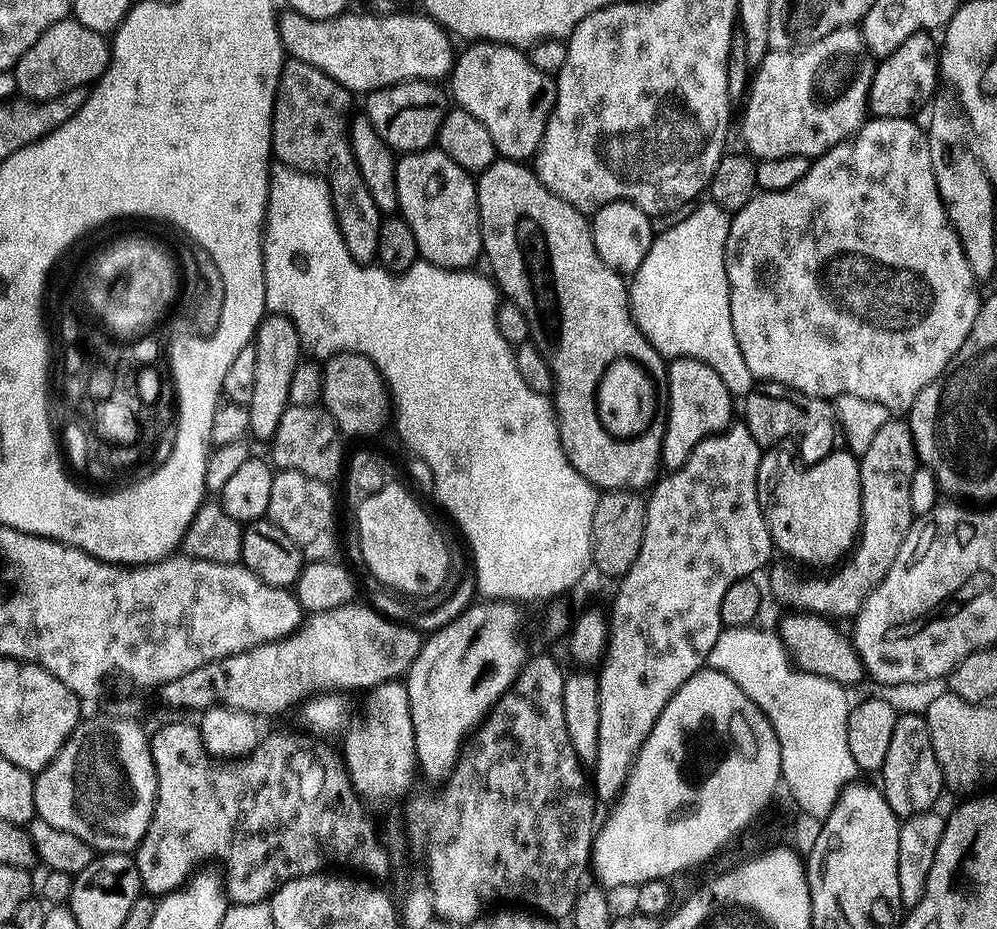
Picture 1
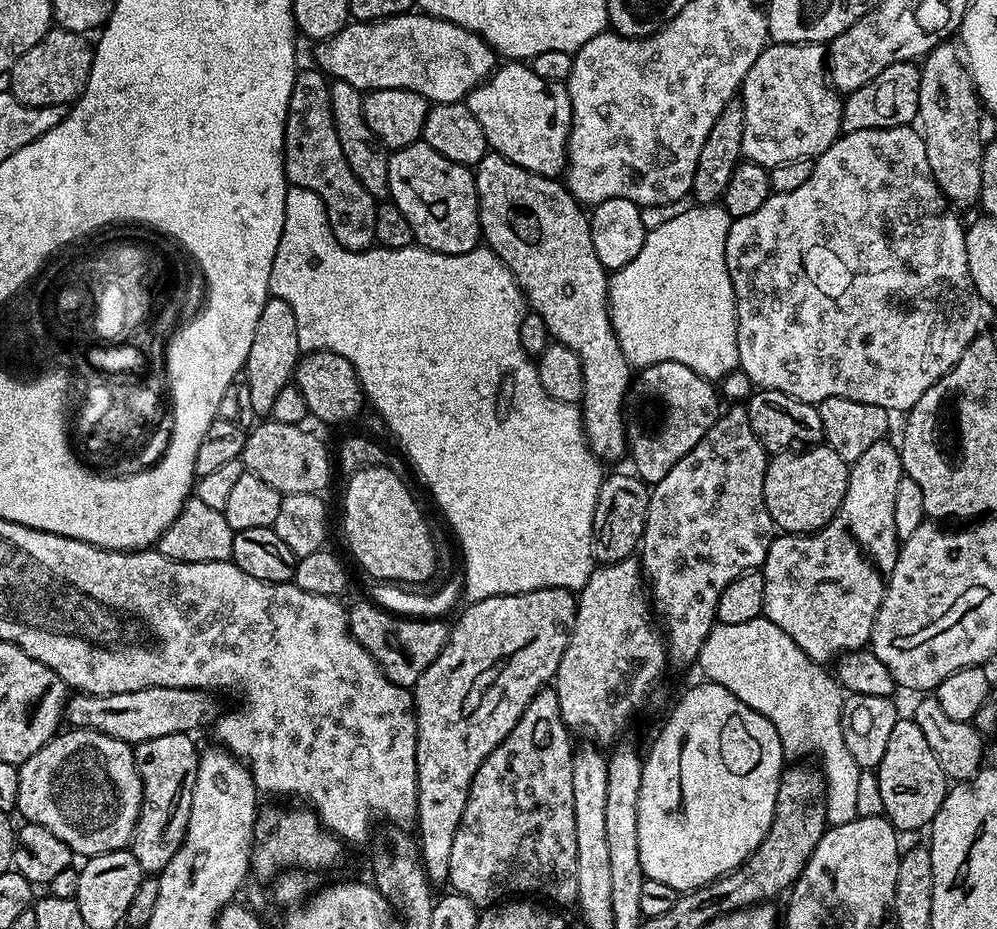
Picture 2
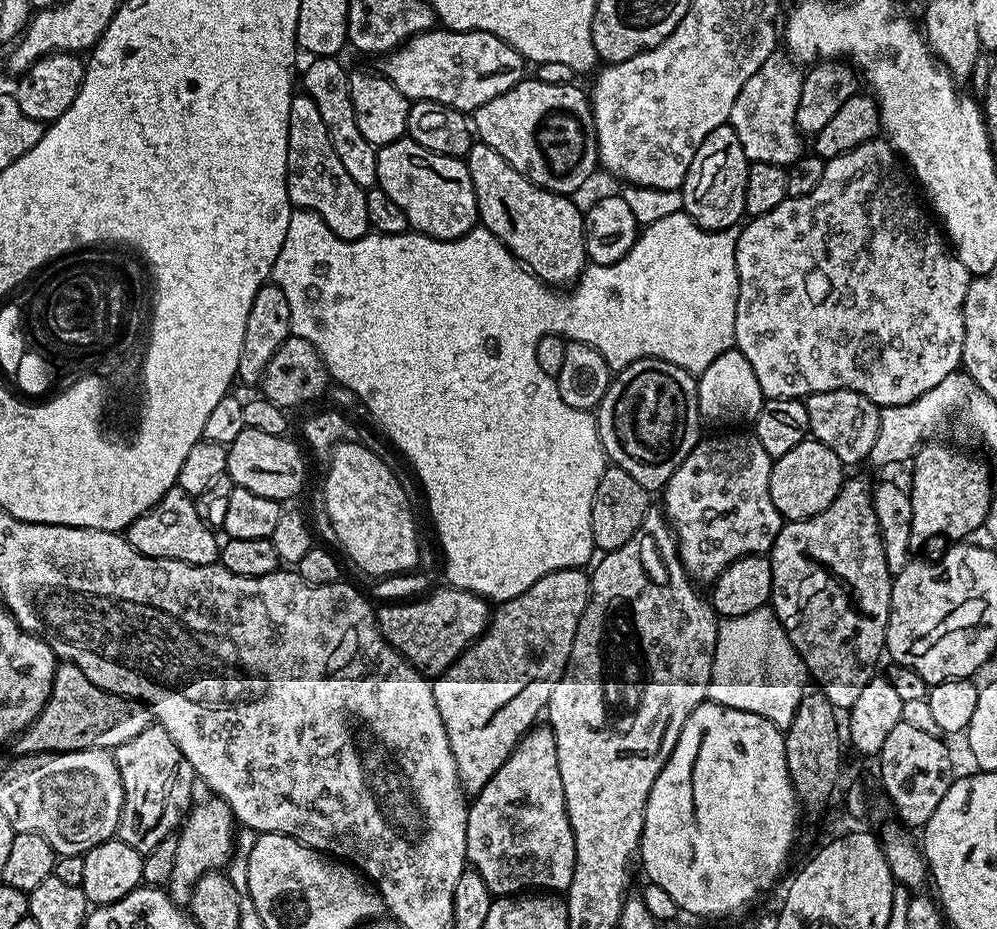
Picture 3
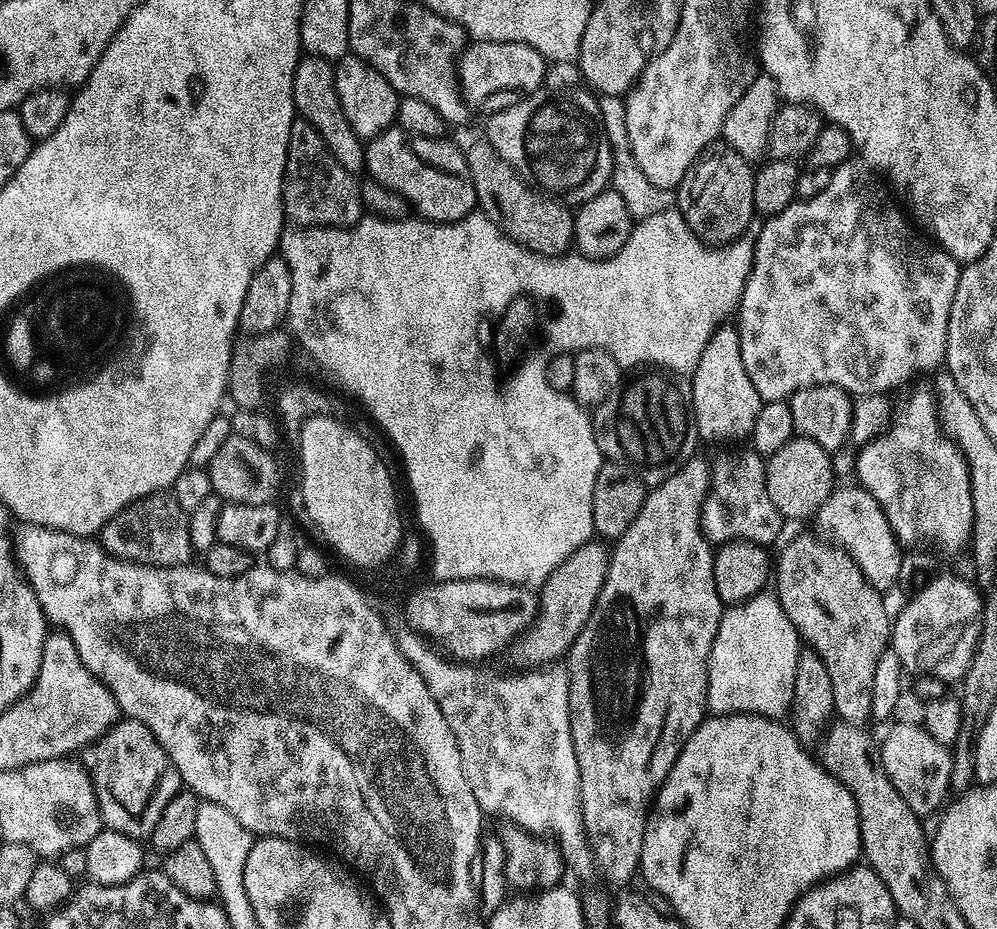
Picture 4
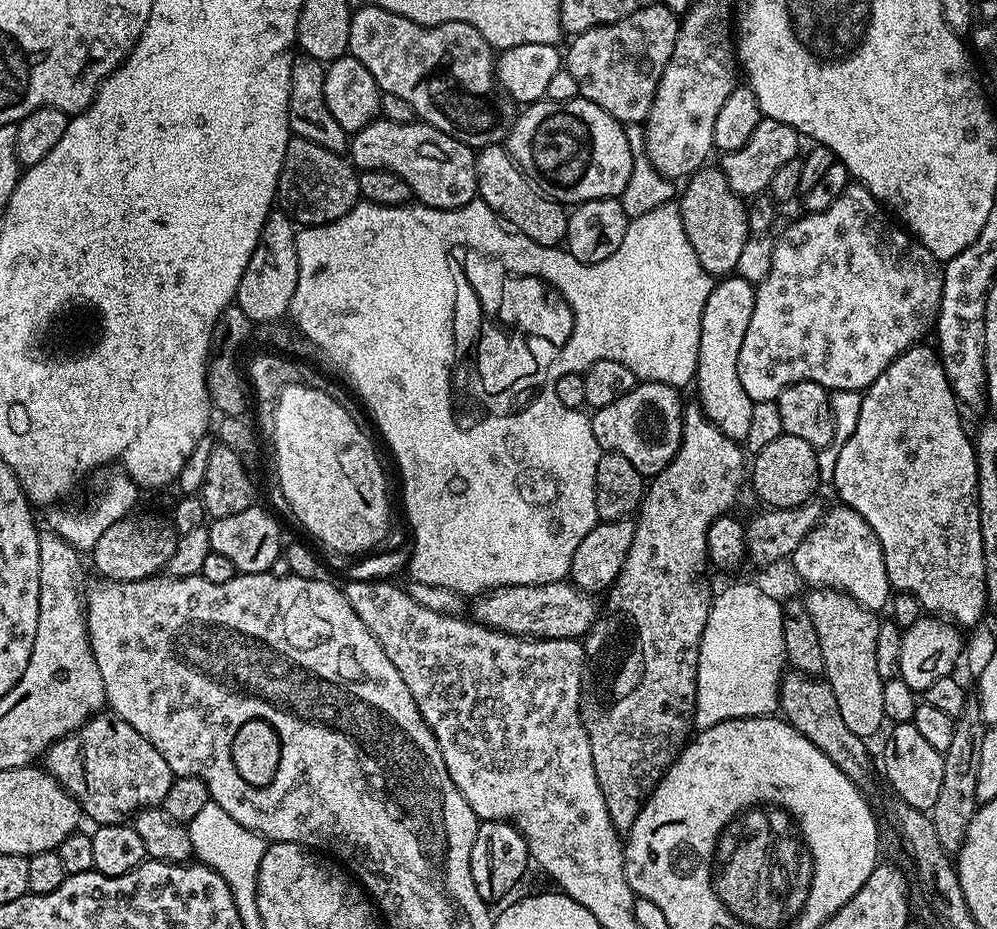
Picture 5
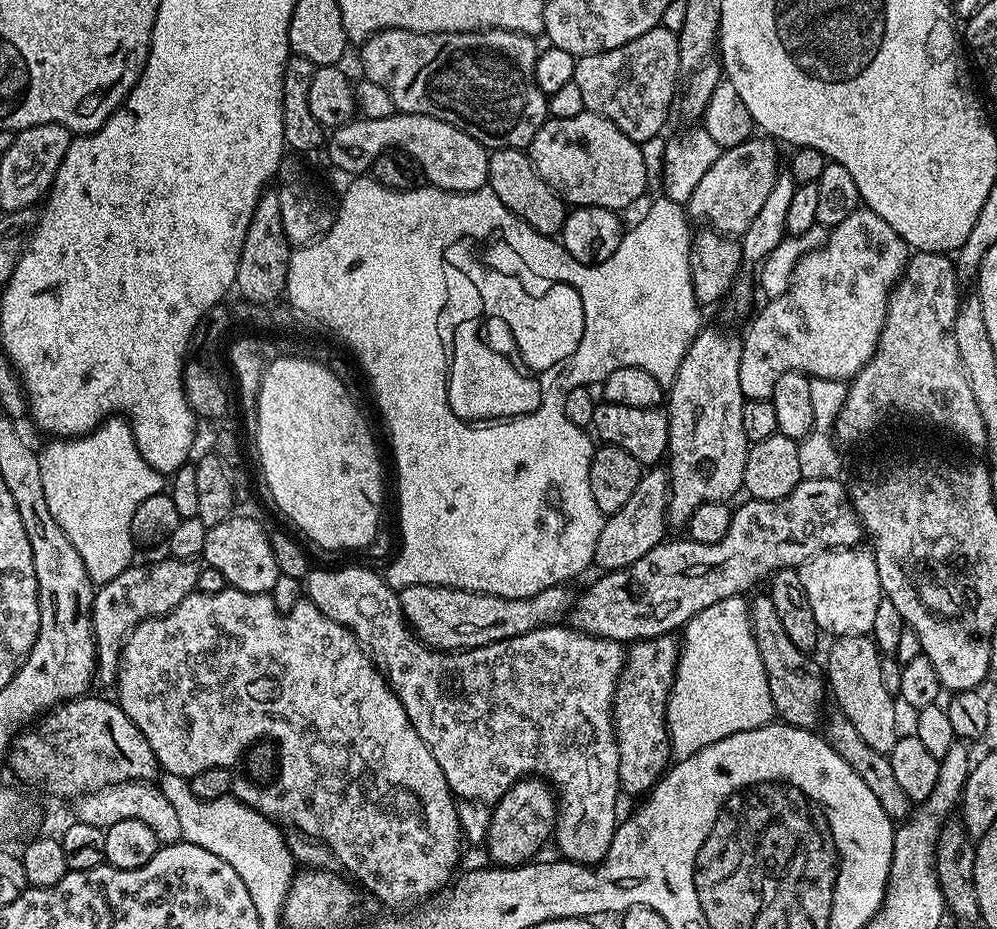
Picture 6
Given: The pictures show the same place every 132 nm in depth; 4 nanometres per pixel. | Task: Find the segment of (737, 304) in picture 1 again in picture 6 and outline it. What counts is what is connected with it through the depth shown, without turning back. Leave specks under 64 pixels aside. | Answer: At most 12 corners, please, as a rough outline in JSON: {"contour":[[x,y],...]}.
{"contour":[[857,208],[743,333],[745,400],[851,381],[908,243]]}

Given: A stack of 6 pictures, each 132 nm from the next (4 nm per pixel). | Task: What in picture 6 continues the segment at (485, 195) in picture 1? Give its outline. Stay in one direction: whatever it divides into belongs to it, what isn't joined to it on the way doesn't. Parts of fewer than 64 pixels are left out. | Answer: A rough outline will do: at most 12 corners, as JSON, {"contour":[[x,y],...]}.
{"contour":[[520,148],[488,157],[494,194],[544,236],[562,230],[566,204]]}

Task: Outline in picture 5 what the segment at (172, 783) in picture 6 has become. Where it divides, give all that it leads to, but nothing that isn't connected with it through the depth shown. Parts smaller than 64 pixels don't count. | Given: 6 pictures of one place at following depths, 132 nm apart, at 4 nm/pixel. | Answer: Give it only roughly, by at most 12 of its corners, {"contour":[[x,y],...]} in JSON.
{"contour":[[209,802],[188,821],[195,859],[233,888],[260,883],[266,841]]}

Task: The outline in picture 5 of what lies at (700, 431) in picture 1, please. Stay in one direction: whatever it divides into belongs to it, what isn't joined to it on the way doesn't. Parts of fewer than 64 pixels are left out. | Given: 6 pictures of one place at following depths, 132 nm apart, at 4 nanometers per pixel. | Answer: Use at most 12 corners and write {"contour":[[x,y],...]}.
{"contour":[[639,383],[591,413],[604,452],[655,478],[680,449],[686,407]]}

